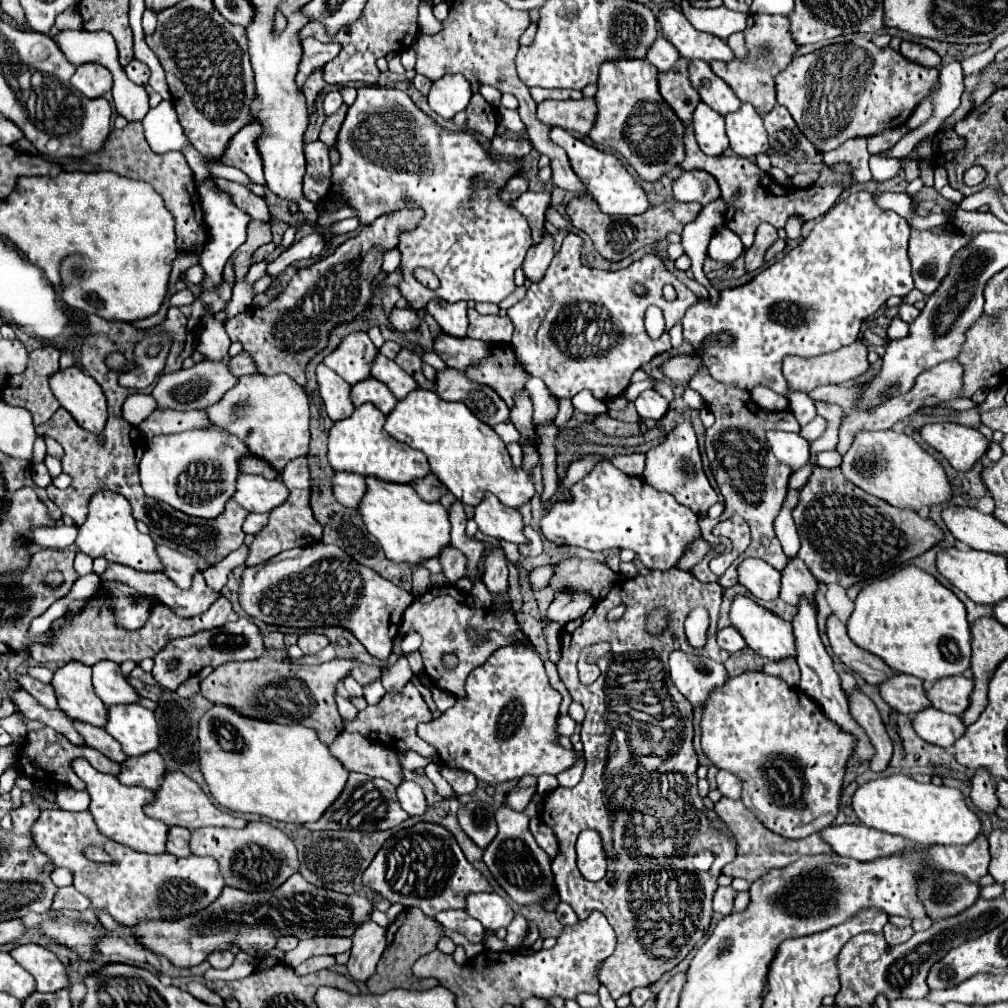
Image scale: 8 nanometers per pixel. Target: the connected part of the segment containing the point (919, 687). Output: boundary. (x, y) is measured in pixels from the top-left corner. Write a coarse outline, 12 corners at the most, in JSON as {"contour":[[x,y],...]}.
{"contour":[[894,675],[880,691],[904,715],[930,707],[924,681]]}

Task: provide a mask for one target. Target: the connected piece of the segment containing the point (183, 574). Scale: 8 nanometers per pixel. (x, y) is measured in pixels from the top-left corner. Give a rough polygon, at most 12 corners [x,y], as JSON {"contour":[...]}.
{"contour":[[158,545],[166,575],[182,589],[190,589],[200,571],[188,555]]}

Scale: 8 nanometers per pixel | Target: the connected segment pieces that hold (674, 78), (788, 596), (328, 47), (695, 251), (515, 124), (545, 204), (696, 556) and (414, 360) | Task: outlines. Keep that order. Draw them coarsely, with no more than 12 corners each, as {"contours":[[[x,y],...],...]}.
{"contours":[[[688,63],[658,73],[662,99],[686,127],[700,103],[690,85]],[[800,559],[782,573],[780,599],[810,601],[816,609],[818,581]],[[304,39],[298,83],[340,53],[338,43]],[[724,197],[702,207],[684,227],[682,245],[692,259],[694,277],[702,271],[714,229],[724,223],[730,201]],[[498,107],[500,123],[512,129],[526,129],[518,111]],[[526,191],[512,203],[528,219],[536,243],[552,195]],[[702,537],[678,563],[678,569],[690,571],[712,547]],[[402,349],[394,361],[430,391],[422,375],[422,359],[414,351]]]}

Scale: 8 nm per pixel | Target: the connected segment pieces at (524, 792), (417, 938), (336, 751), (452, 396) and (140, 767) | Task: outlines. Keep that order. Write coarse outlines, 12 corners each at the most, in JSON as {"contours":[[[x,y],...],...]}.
{"contours":[[[536,787],[514,789],[506,799],[514,809],[522,809],[536,795]],[[404,909],[386,931],[392,943],[368,981],[370,993],[428,991],[414,977],[418,957],[436,949],[442,925]],[[342,731],[329,750],[348,771],[398,787],[398,753]],[[458,369],[436,373],[436,393],[462,401],[490,427],[506,421],[508,405],[492,387]],[[152,751],[128,757],[118,781],[158,789],[166,773],[162,757]]]}

